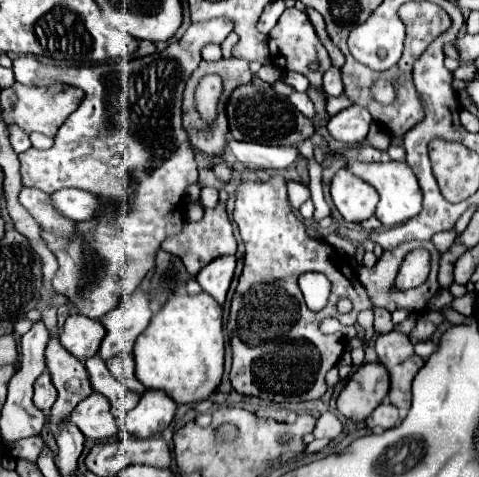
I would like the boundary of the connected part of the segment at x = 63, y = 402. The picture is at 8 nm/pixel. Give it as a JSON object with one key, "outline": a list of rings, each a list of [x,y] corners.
{"outline":[[[51,339],[45,351],[47,357],[47,369],[51,373],[53,385],[59,391],[59,399],[51,407],[49,425],[53,427],[53,433],[59,431],[59,425],[69,421],[71,411],[77,407],[79,401],[87,399],[93,389],[87,379],[87,371],[79,359],[75,359],[69,351],[65,351],[59,343],[59,339]]]}

